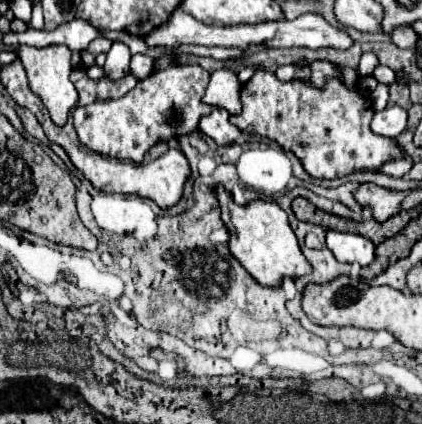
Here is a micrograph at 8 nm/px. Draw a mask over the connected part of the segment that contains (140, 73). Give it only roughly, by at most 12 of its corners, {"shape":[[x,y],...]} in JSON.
{"shape":[[131,57],[131,73],[137,79],[145,79],[153,73],[153,57]]}

